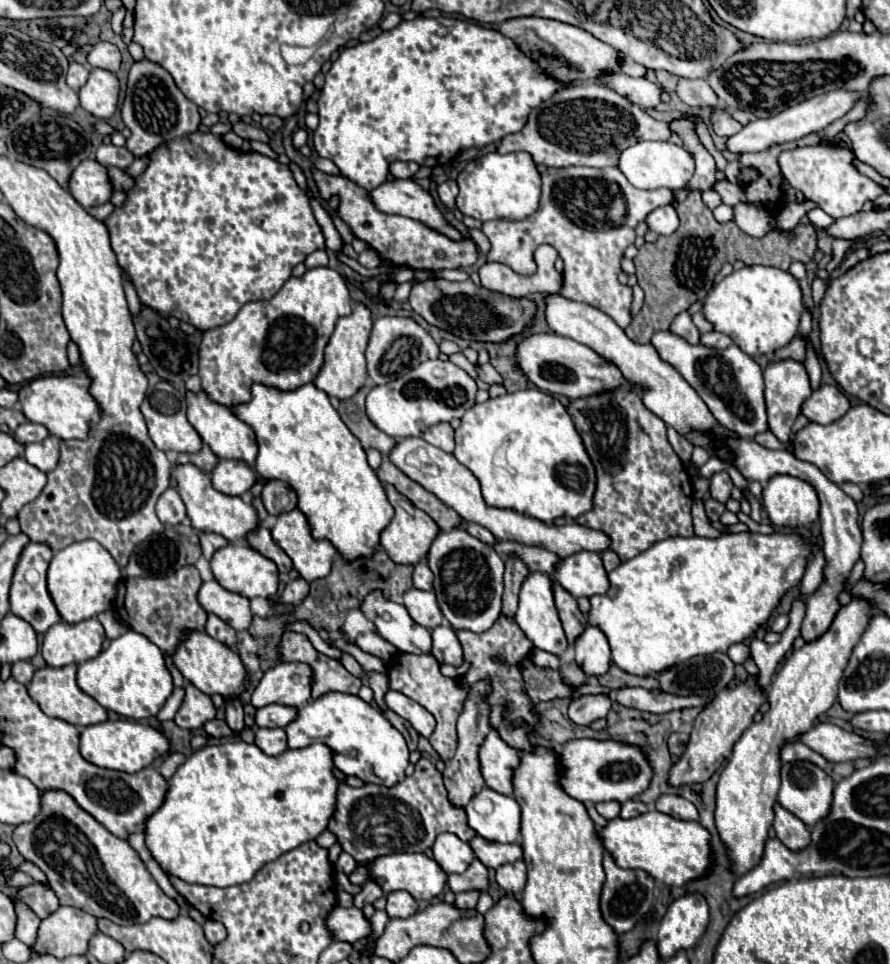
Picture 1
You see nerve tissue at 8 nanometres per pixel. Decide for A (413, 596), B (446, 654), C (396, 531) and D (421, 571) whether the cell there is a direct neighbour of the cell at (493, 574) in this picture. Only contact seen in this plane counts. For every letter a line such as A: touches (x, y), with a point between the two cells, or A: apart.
A: touches (438, 605)
B: touches (451, 626)
C: touches (431, 544)
D: touches (432, 573)

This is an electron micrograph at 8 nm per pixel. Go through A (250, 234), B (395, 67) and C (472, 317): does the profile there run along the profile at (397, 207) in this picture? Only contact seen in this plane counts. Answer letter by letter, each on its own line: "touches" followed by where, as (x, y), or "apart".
A: apart
B: touches (377, 186)
C: apart

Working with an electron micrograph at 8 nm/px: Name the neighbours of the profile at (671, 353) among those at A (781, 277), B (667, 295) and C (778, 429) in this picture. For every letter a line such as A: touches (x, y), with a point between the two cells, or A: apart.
A: touches (743, 350)
B: touches (656, 332)
C: touches (764, 400)

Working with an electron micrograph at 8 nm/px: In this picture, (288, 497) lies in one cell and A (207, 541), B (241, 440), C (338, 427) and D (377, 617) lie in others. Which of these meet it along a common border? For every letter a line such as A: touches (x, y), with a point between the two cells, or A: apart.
A: apart
B: apart
C: touches (288, 486)
D: apart

